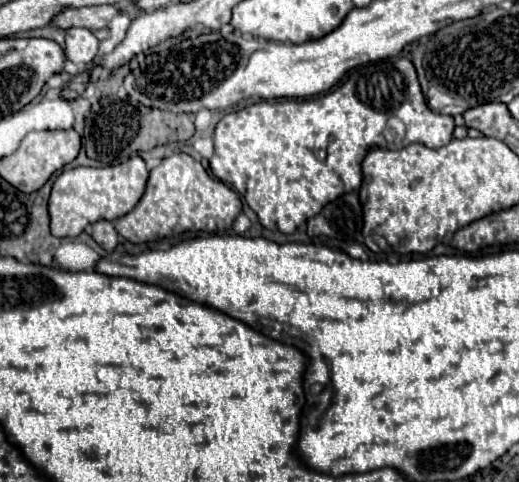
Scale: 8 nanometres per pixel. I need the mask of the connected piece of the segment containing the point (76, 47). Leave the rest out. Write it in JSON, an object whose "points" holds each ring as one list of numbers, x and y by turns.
{"points":[[69,28,65,32,65,56,77,64,87,66,99,52,99,40,91,30,85,28]]}

